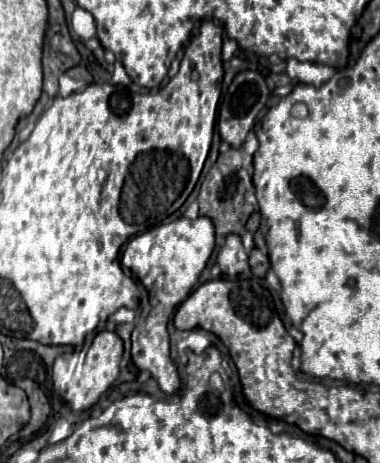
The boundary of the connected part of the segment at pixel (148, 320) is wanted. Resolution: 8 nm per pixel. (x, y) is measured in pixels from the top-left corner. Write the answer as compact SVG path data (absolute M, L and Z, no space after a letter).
M180 217L176 221L160 224L130 239L124 249L122 265L128 267L140 283L147 280L147 284L152 284L149 295L150 315L142 317L131 334L131 359L138 369L152 373L164 393L176 393L181 387L177 367L170 359L168 321L178 305L190 295L212 251L214 223L208 217L198 217L196 221Z

